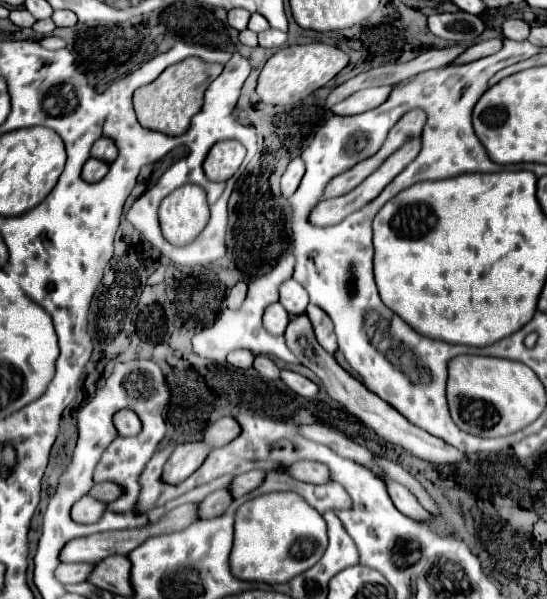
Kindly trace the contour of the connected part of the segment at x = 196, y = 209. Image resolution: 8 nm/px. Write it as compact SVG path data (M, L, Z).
M195 184L173 190L159 206L159 222L167 242L175 246L193 242L209 222L205 190Z

